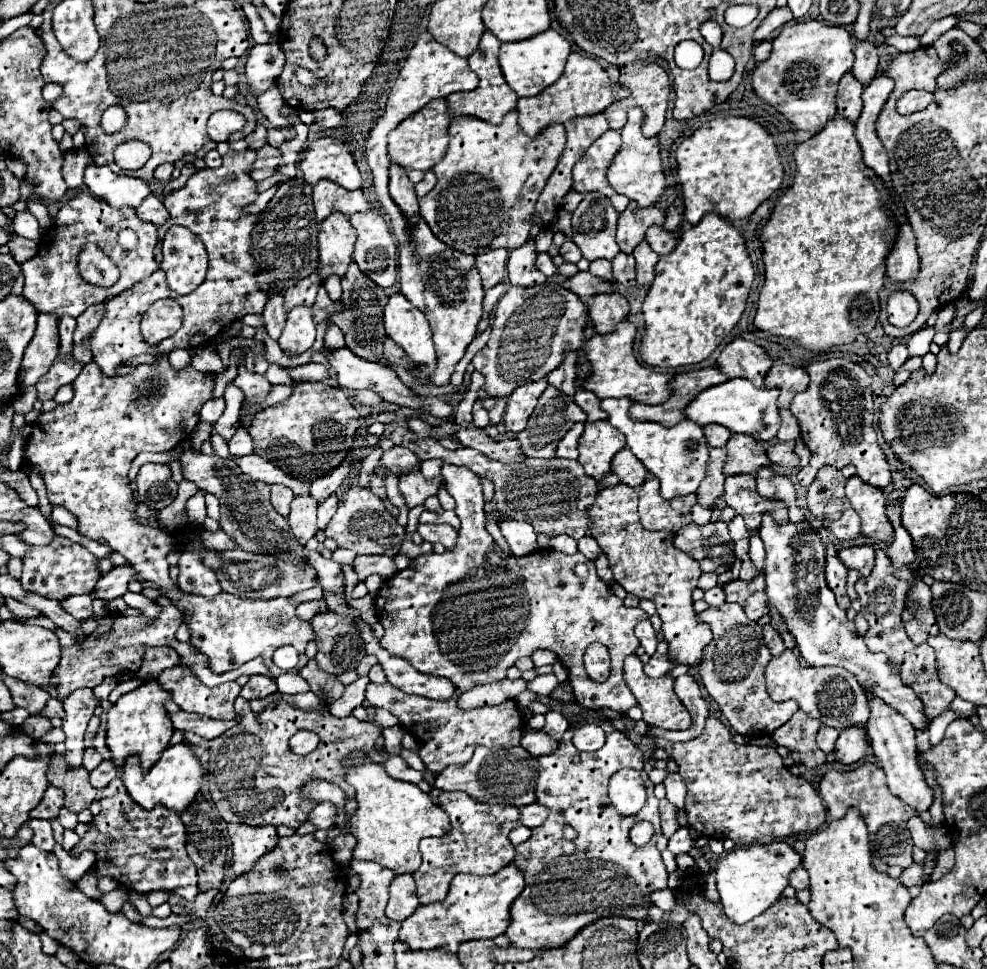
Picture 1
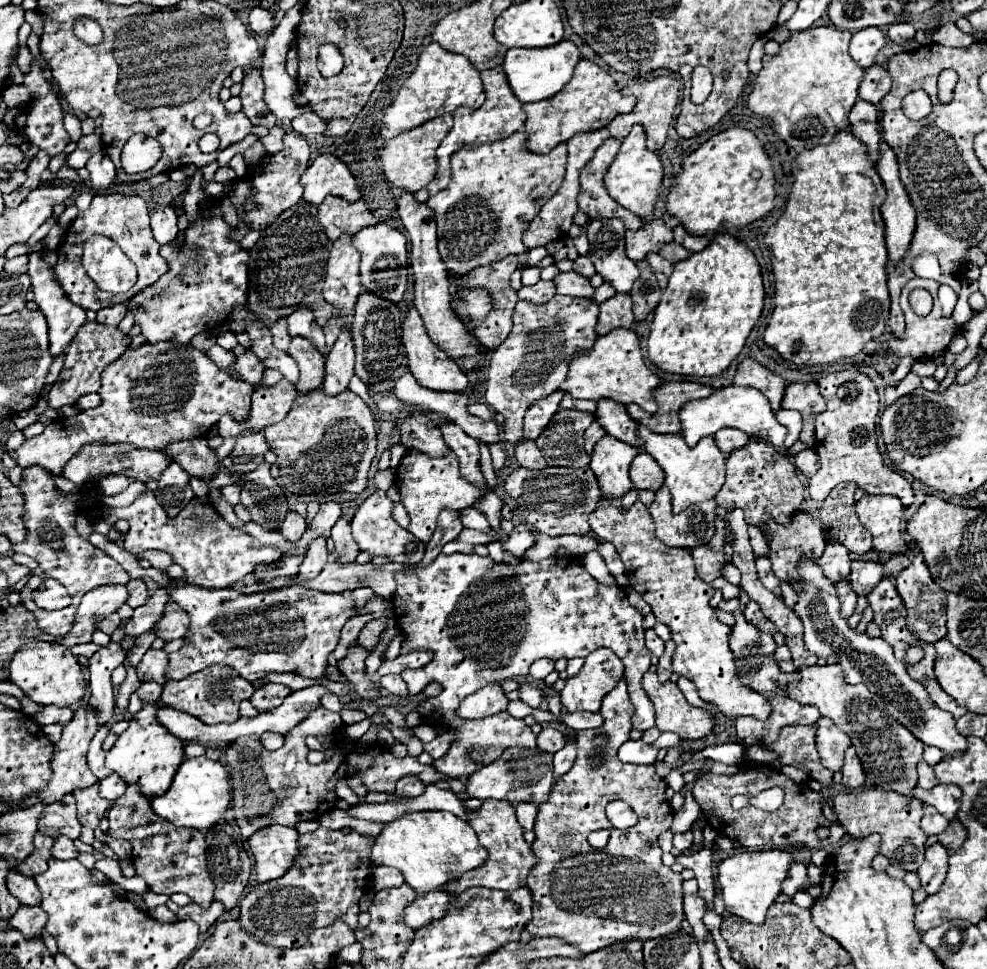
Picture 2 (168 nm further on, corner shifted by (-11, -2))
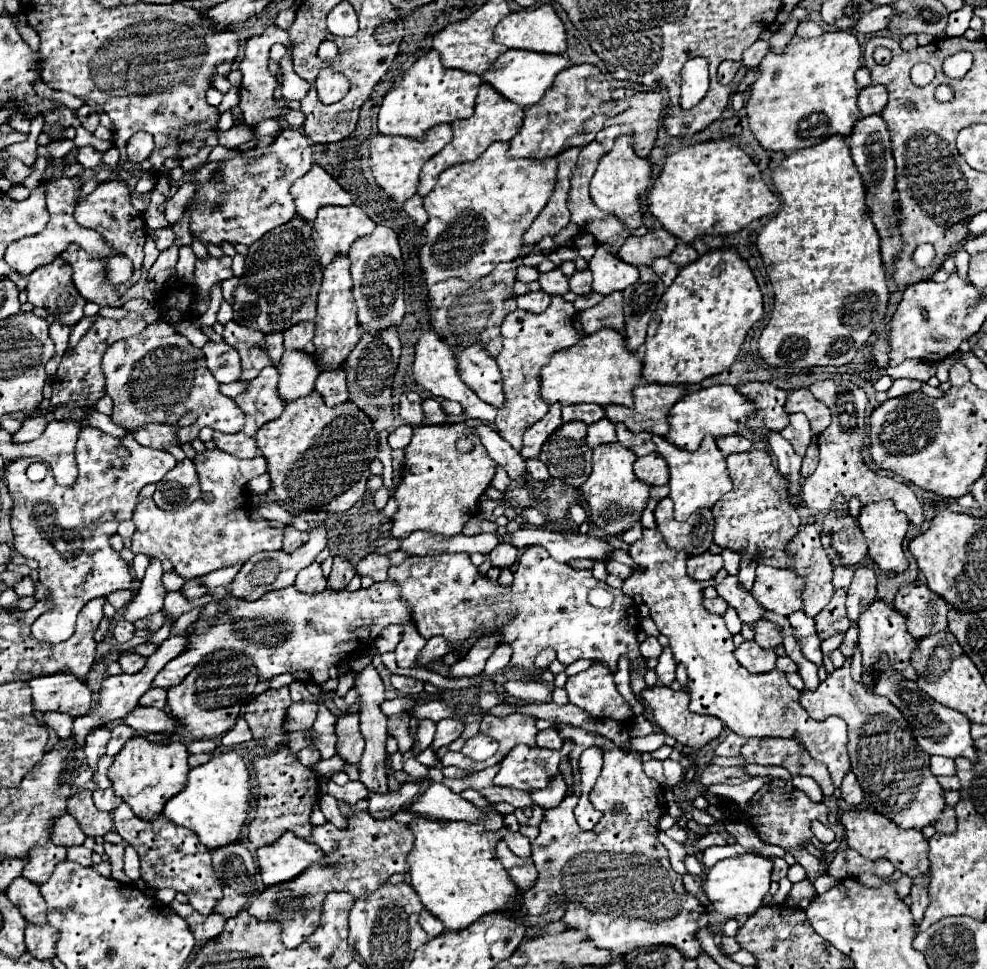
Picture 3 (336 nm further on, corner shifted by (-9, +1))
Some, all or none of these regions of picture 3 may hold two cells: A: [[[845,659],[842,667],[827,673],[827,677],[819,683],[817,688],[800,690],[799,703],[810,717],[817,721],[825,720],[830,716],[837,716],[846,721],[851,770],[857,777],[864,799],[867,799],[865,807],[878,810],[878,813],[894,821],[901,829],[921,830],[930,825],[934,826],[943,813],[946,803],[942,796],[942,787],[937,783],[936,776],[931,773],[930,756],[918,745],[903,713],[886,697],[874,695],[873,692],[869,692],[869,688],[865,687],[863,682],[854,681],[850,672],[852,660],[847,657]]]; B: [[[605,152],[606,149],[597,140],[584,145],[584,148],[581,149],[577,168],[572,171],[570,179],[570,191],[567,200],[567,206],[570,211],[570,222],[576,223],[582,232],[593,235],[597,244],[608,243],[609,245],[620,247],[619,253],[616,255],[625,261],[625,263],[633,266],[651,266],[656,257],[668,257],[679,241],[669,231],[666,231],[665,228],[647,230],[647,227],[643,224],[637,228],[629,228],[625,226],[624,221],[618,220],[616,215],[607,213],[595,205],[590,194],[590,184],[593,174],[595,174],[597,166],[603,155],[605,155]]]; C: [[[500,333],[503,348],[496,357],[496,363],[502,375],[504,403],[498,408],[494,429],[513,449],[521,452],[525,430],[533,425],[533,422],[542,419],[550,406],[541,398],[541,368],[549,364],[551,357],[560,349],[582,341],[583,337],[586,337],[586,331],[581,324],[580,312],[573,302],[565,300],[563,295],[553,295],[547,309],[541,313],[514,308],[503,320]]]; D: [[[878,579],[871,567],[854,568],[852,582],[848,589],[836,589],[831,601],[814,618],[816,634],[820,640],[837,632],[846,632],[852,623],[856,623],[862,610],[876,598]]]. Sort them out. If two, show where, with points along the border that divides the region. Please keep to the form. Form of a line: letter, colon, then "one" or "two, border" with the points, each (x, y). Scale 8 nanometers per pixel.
A: one
B: two, border (647, 230), (642, 235), (630, 235), (620, 247)
C: one
D: two, border (846, 589), (845, 612), (852, 622)

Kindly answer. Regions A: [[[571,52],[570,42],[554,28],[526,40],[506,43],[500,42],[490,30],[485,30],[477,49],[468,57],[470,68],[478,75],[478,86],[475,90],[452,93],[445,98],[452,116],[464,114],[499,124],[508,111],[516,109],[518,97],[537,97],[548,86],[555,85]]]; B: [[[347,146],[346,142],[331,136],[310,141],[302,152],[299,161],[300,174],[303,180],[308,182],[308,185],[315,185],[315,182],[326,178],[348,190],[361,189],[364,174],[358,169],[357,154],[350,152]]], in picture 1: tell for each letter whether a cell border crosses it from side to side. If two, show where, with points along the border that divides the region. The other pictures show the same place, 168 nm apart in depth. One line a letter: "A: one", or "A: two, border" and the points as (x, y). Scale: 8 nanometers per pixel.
A: two, border (503, 43), (498, 50), (499, 67), (507, 86), (517, 97)
B: one

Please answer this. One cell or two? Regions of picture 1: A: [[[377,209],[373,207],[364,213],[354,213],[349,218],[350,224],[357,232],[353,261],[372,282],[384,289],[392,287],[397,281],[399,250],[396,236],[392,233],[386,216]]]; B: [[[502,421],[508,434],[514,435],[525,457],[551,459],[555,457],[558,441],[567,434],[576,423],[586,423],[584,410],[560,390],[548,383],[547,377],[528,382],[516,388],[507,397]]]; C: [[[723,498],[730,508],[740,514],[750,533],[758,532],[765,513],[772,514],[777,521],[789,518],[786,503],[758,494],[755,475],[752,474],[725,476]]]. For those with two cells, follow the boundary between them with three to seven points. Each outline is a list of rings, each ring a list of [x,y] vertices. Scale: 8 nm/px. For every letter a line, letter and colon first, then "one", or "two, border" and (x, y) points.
A: one
B: two, border (548, 384), (539, 396), (530, 417), (525, 423), (525, 427), (514, 435)
C: one

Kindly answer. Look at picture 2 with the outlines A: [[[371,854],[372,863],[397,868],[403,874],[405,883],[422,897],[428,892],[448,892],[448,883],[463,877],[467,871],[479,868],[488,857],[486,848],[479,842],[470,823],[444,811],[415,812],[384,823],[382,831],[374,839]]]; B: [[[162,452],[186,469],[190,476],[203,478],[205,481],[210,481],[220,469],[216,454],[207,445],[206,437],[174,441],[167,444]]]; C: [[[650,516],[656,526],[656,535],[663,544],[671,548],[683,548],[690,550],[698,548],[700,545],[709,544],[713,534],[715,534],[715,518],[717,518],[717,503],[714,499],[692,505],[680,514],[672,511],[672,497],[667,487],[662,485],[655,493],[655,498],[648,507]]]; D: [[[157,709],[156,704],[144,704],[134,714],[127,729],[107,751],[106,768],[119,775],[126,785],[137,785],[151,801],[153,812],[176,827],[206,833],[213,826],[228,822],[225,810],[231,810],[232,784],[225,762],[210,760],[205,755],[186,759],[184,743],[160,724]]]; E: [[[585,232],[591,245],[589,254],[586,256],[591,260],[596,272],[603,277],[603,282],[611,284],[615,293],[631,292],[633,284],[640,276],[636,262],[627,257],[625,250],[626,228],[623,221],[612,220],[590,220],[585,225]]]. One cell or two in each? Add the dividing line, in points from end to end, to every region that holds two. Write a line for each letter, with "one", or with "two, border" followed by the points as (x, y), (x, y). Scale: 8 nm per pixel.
A: one
B: one
C: one
D: two, border (185, 758), (176, 769), (170, 786), (160, 795), (156, 795), (150, 800)
E: one

